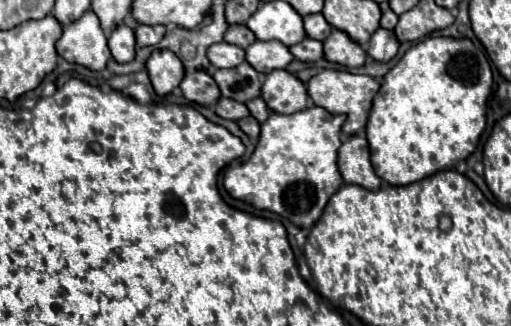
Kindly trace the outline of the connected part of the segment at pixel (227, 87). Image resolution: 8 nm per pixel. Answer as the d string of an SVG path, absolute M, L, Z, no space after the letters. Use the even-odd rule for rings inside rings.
M242 62L236 68L230 70L216 70L214 80L222 92L222 96L238 100L238 102L248 102L252 98L260 96L262 88L262 74L256 72L248 62Z

